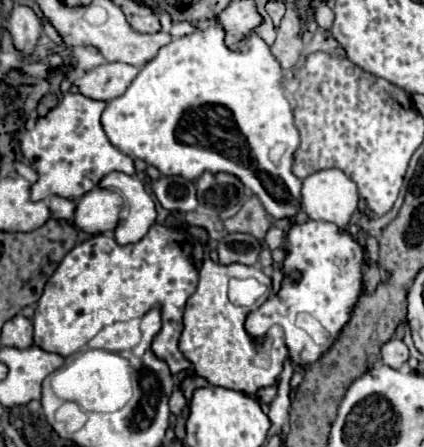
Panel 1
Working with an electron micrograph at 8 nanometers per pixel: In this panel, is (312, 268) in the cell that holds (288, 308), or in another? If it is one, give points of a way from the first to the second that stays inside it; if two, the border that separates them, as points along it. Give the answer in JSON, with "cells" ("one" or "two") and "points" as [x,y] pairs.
{"cells":"one","points":[[309,294]]}

